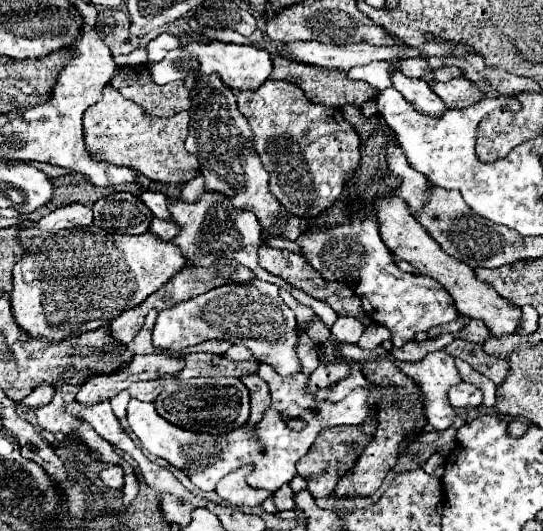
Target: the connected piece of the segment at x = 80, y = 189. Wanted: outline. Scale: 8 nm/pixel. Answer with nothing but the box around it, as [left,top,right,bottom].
[37,172,117,216]

